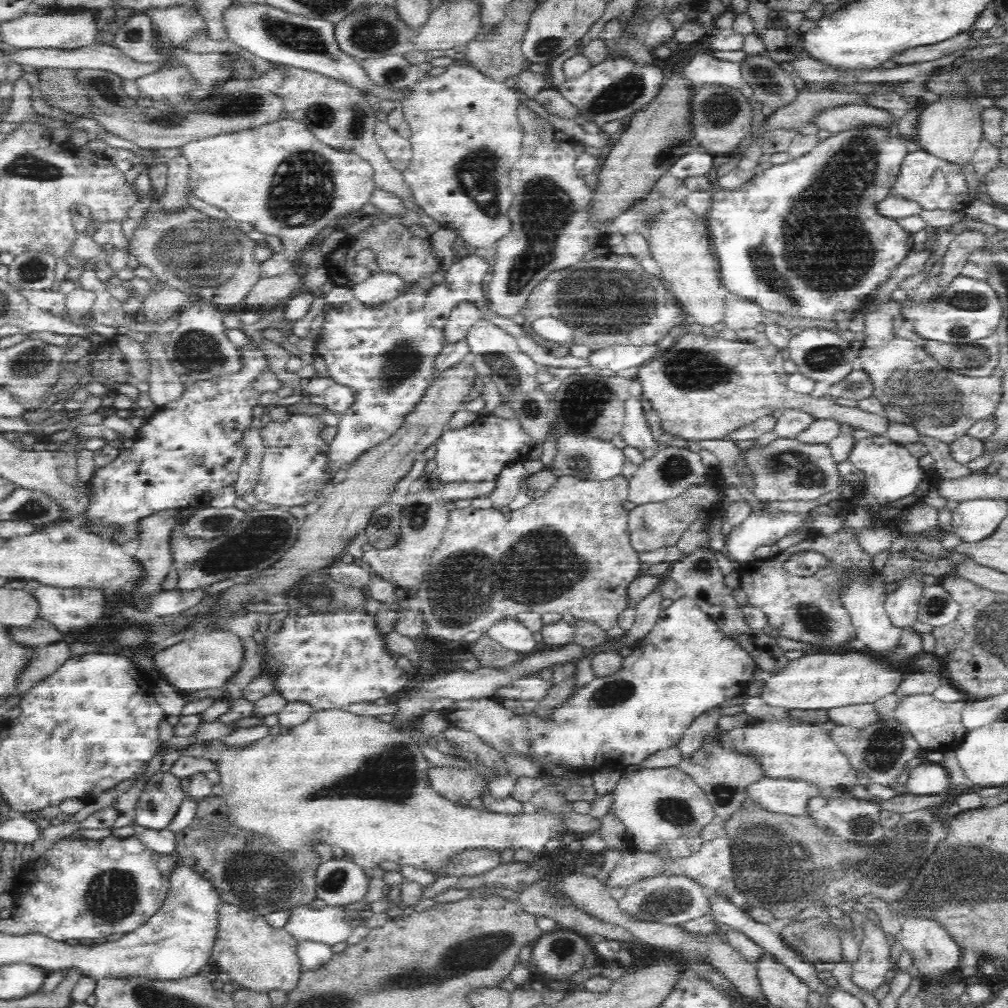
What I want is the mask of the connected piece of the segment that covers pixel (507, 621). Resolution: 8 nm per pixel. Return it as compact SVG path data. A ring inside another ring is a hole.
M515 617L502 618L486 631L492 640L496 640L506 650L525 656L537 651L532 633Z

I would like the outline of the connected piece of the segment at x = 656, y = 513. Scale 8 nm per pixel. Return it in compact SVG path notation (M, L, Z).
M715 470L712 477L709 477L704 484L690 487L678 497L636 506L628 512L627 516L629 541L632 548L638 553L674 546L684 529L696 517L706 520L712 519L711 516L714 512L713 501L718 497L722 498L722 493L720 492L723 489L722 478Z

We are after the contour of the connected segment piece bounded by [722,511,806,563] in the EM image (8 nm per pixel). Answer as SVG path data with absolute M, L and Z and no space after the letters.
M754 512L742 522L742 524L733 526L726 536L726 545L724 545L723 552L730 561L747 563L749 560L755 558L754 551L759 546L772 546L780 538L796 532L802 524L804 524L805 515L798 513L768 514L767 512Z

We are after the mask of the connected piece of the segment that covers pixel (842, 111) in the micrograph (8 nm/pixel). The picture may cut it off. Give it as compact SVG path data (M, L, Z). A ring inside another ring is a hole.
M858 103L824 109L816 113L809 120L809 124L814 124L820 131L826 130L831 135L864 125L884 125L885 128L897 128L896 121L885 110Z

